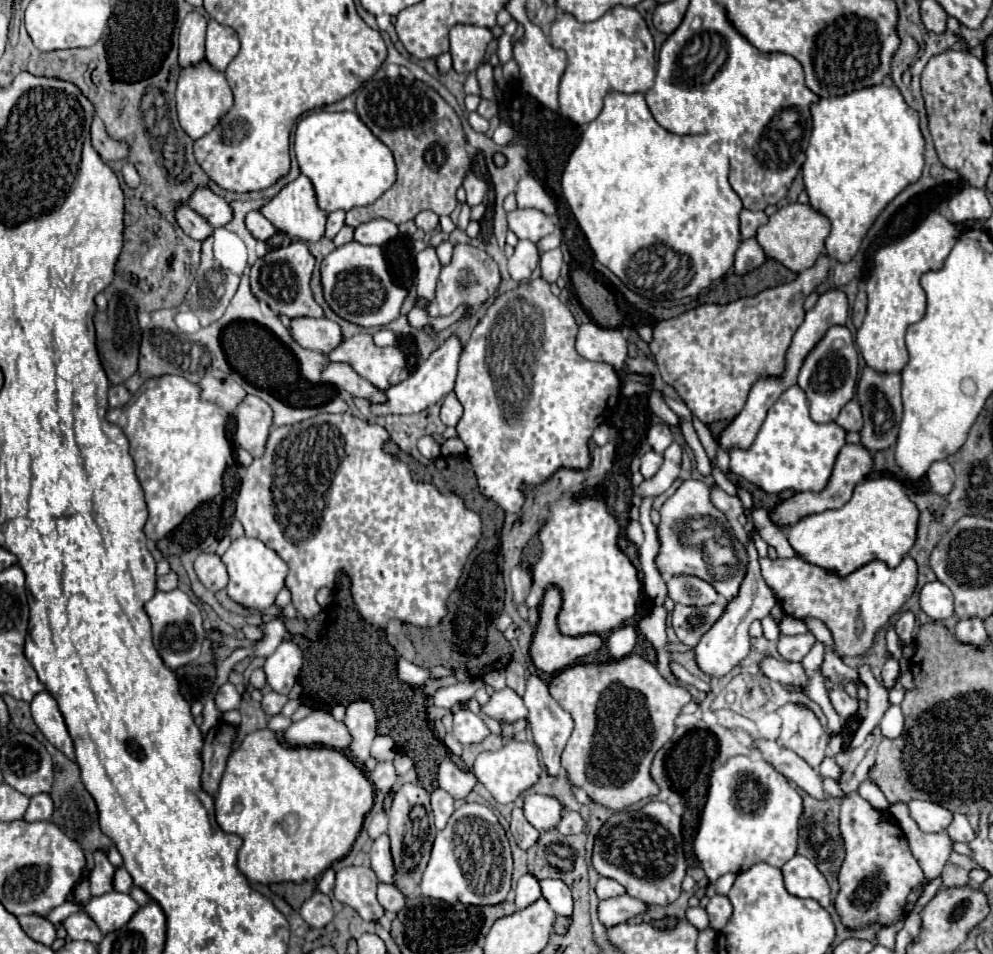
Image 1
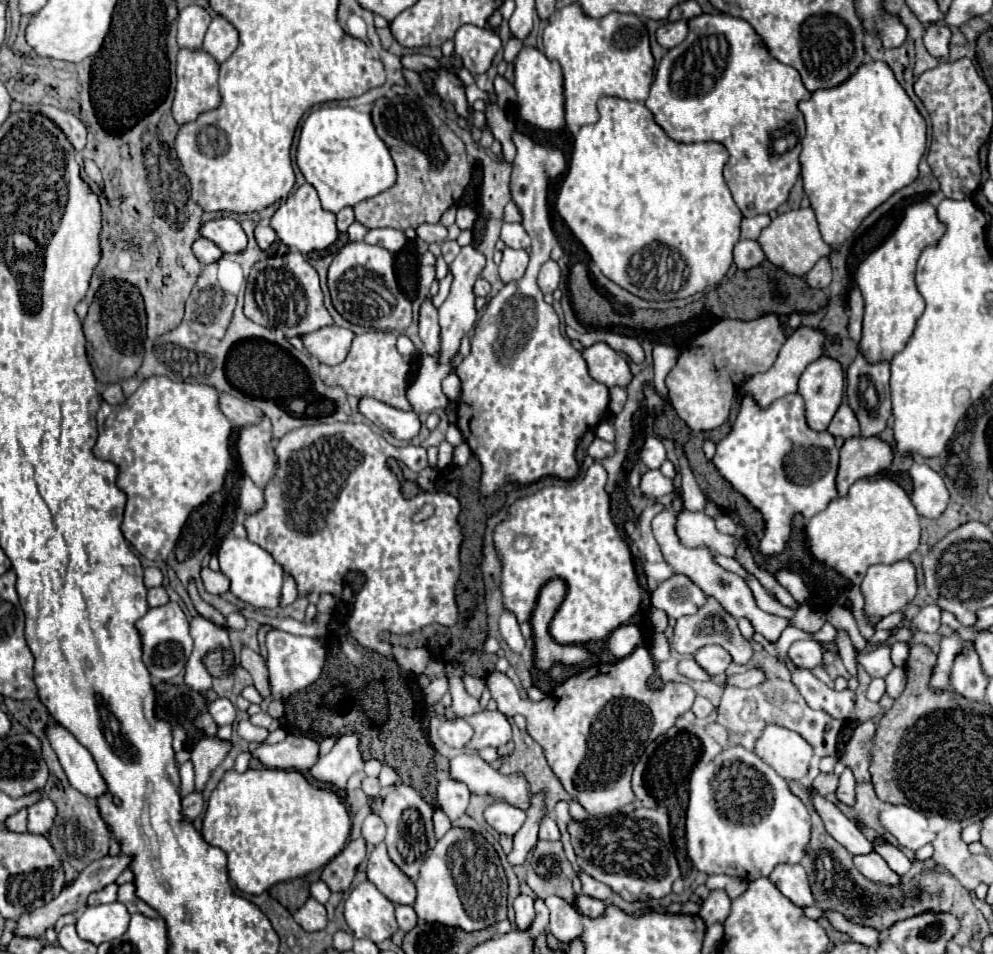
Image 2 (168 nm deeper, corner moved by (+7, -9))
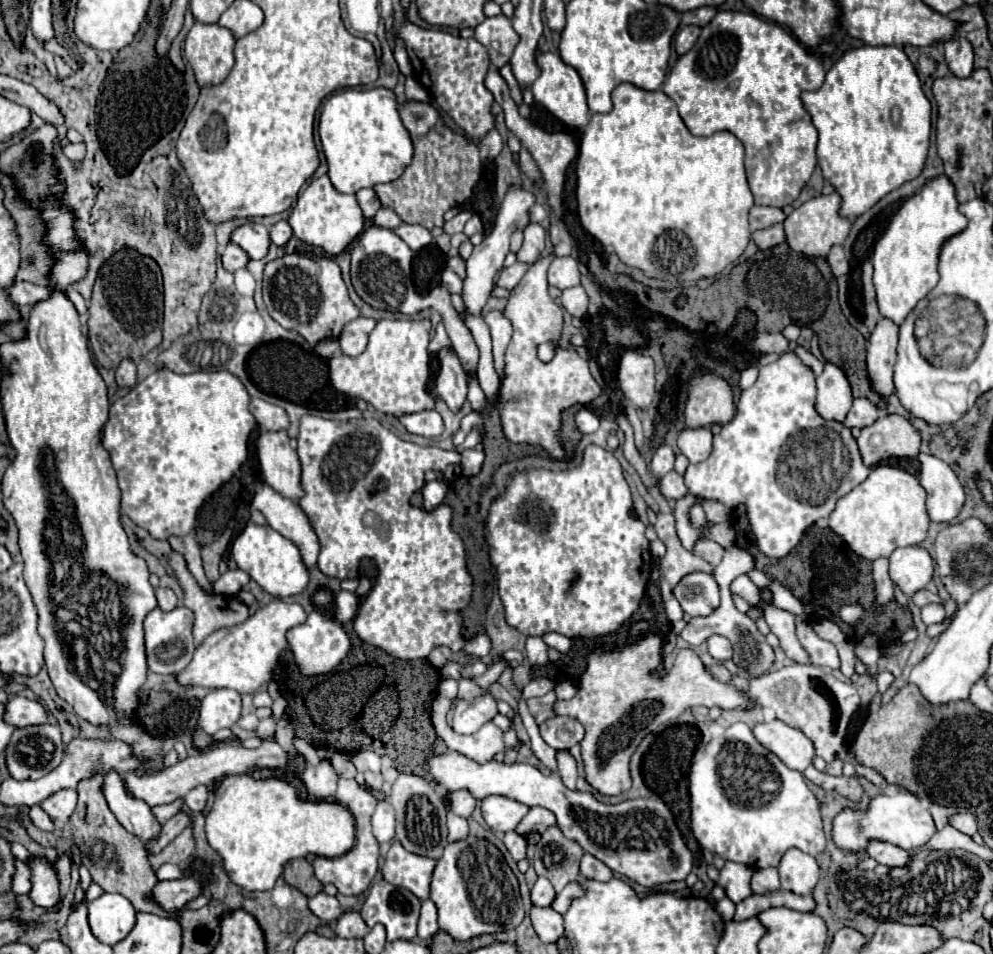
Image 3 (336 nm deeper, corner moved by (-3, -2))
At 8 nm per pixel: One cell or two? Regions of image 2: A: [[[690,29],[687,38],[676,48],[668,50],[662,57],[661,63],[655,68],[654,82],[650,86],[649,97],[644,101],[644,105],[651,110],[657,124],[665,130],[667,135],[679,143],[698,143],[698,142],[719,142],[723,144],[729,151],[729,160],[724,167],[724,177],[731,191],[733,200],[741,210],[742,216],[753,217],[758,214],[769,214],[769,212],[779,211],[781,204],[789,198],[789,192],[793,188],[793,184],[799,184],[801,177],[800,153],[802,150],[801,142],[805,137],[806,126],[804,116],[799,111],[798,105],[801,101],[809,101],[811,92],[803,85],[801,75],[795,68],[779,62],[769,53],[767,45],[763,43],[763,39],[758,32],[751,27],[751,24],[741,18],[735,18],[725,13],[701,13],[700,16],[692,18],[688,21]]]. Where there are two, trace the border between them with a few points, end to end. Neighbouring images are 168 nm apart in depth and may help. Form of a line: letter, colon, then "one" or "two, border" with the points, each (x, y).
A: one

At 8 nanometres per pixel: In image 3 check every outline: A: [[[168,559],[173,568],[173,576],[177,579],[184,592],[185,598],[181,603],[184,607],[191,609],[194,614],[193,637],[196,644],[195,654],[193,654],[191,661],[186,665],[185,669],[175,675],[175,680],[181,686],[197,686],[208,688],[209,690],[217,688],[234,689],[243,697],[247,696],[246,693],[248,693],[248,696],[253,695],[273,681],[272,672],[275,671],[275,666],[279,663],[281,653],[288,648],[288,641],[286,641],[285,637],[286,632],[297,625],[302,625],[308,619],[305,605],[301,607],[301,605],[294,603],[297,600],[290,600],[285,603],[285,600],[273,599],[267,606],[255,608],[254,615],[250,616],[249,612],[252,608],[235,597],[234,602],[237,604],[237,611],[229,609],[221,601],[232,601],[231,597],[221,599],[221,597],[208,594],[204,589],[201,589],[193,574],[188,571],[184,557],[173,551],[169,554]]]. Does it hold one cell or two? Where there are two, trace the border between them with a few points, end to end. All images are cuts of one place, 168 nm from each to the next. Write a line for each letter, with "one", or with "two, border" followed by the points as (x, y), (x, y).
A: two, border (249, 615), (240, 624), (219, 628), (196, 646)

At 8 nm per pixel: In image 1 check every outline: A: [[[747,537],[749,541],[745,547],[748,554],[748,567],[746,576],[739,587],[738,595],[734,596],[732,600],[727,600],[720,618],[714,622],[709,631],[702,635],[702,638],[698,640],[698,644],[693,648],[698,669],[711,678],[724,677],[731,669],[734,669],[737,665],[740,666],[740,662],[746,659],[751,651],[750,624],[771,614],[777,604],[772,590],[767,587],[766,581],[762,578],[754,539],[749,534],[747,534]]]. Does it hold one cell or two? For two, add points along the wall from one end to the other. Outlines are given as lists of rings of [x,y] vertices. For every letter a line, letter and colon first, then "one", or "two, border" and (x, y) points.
A: one

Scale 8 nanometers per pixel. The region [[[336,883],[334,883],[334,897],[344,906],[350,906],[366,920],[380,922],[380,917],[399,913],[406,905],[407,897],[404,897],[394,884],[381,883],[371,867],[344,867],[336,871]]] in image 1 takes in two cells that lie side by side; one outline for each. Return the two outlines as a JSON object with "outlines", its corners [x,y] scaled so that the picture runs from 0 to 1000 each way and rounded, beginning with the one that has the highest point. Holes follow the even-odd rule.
{"outlines":[[[[346,909],[338,913],[336,940],[346,950],[352,950],[369,964],[383,966],[389,956],[379,940],[381,919],[374,909]]],[[[381,925],[379,940],[389,958],[392,958],[393,955],[395,955],[395,959],[402,957],[410,945],[410,940],[407,940],[397,927]]]]}

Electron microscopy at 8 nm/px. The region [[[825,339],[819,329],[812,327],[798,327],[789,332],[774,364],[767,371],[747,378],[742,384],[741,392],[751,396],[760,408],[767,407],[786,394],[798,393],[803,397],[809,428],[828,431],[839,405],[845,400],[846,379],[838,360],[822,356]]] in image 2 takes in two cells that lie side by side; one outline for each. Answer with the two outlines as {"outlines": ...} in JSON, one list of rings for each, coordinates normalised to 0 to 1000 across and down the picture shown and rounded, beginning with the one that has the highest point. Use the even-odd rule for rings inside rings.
{"outlines":[[[[804,343],[801,347],[795,348],[779,382],[772,389],[752,396],[747,403],[746,411],[756,415],[765,428],[772,427],[792,413],[804,412],[806,394],[815,382],[828,374],[831,355],[825,345],[818,343]]],[[[825,374],[806,394],[804,413],[809,416],[815,449],[834,452],[845,425],[851,419],[852,397],[844,377]]]]}

